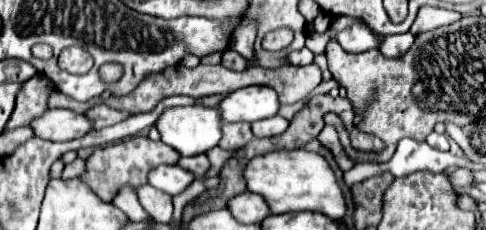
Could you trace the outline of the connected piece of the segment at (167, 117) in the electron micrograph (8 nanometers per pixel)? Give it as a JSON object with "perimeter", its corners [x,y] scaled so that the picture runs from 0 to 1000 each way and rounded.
{"perimeter":[[[397,457],[340,474],[319,552],[340,630],[352,630],[372,674],[409,674],[451,622],[455,535],[447,474]]]}

